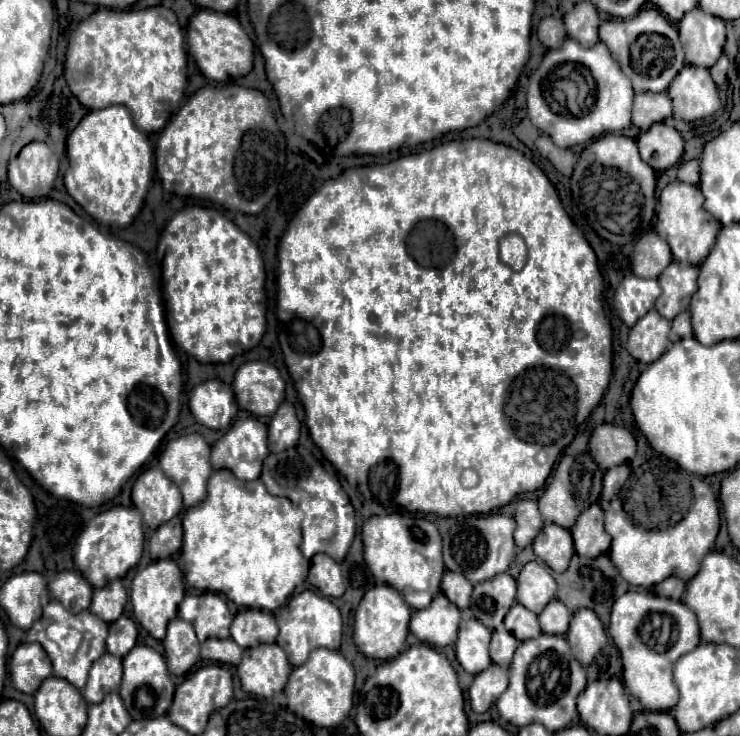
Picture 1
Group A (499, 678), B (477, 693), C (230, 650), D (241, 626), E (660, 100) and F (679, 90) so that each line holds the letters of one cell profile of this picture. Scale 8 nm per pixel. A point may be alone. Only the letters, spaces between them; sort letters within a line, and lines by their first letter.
A B
C
D
E
F

